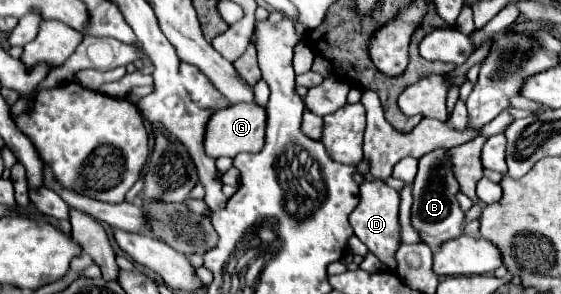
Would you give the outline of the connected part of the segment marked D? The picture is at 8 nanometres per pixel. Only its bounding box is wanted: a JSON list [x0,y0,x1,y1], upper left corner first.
[349,180,401,268]

